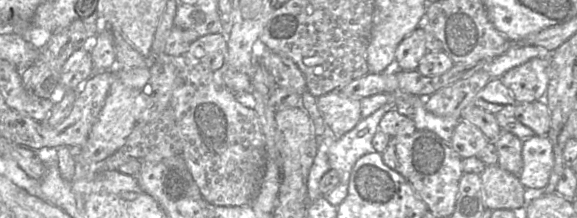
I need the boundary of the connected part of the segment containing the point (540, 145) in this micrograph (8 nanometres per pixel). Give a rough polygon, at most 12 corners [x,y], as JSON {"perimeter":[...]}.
{"perimeter":[[522,141],[525,188],[544,188],[554,167],[552,142]]}

